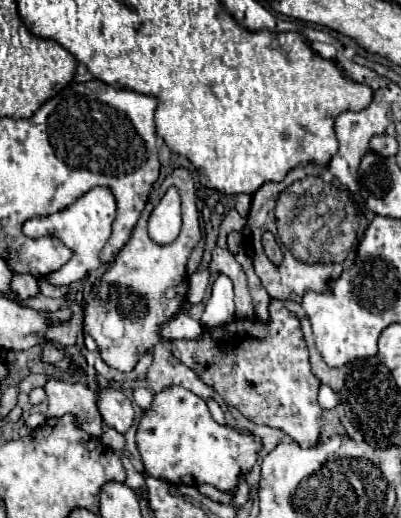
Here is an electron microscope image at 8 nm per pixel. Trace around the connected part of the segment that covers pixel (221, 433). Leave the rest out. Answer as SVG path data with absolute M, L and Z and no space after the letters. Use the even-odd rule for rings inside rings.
M170 386L154 396L154 404L144 412L138 434L138 452L150 476L172 484L212 484L218 490L230 490L254 466L260 440L248 432L236 432L230 426L214 422L206 402L182 386Z

